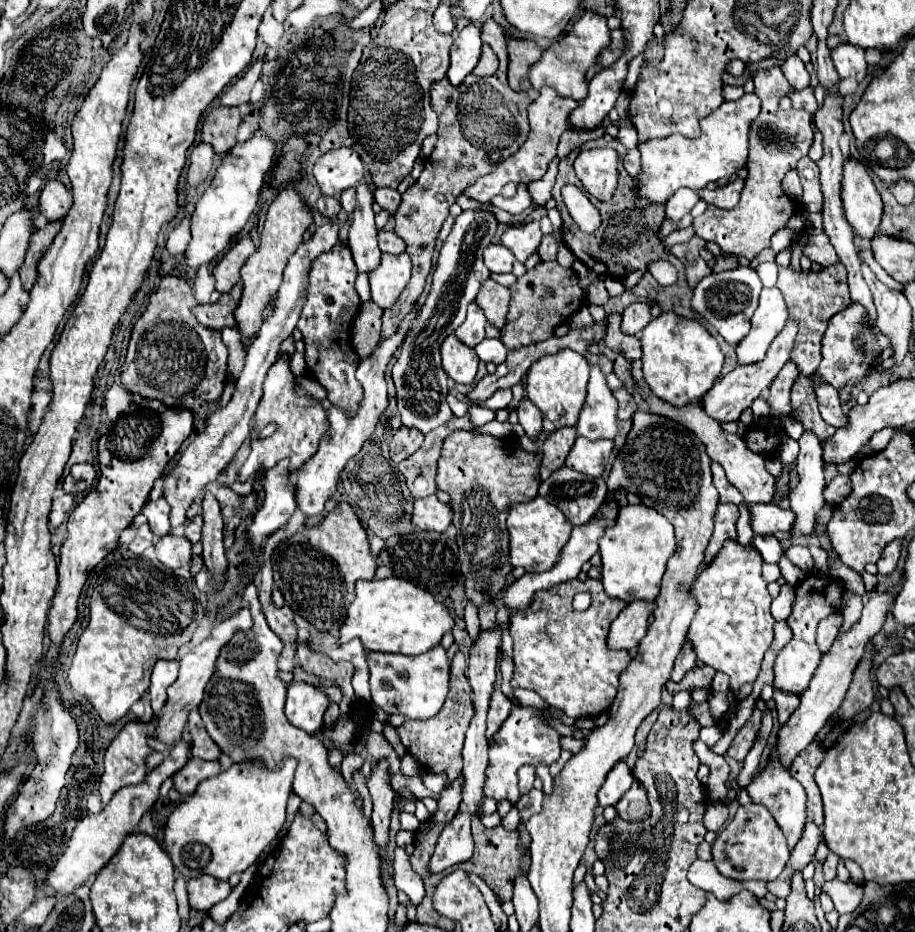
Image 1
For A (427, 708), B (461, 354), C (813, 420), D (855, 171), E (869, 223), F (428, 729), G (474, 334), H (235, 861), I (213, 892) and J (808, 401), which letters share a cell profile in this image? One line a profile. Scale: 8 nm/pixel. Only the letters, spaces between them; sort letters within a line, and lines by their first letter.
A
B
C J
D E
F
G
H
I

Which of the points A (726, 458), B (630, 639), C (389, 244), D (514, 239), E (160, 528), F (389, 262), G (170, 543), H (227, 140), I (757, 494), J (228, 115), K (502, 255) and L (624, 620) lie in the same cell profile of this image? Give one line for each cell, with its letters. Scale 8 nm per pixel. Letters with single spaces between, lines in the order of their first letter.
A I
B L
C
D
E
F
G
H J
K

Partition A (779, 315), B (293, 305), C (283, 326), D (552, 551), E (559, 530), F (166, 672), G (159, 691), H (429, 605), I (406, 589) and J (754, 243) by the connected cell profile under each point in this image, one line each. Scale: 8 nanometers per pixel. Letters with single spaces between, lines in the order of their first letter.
A
B C
D E
F G
H I
J

